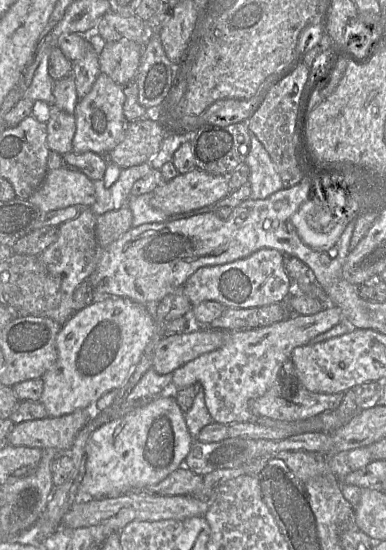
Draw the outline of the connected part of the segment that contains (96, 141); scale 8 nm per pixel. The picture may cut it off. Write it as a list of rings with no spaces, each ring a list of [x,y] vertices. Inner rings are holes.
[[[100,73],[90,92],[79,100],[74,111],[76,132],[72,142],[72,152],[87,151],[106,156],[123,138],[128,120],[124,115],[126,96],[123,86],[105,73]]]

